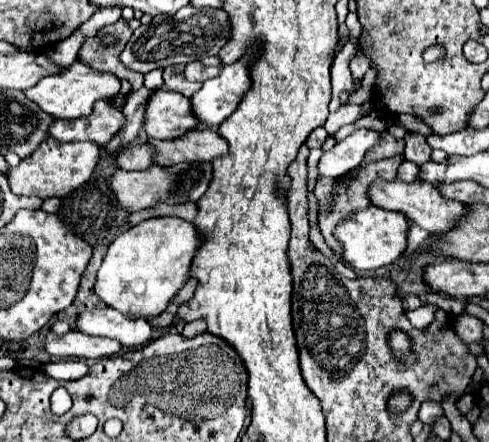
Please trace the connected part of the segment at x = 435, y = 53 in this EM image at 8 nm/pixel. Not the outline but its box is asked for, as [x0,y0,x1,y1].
[423,45,445,61]

